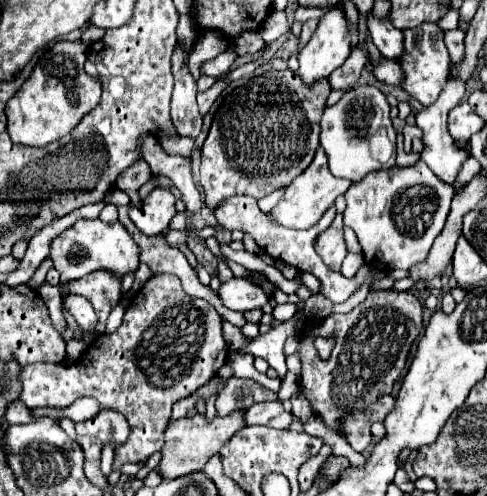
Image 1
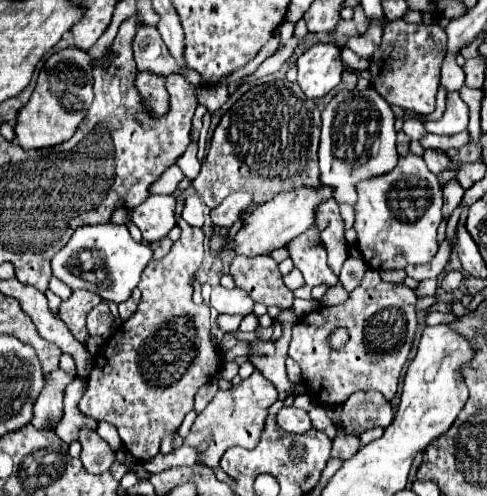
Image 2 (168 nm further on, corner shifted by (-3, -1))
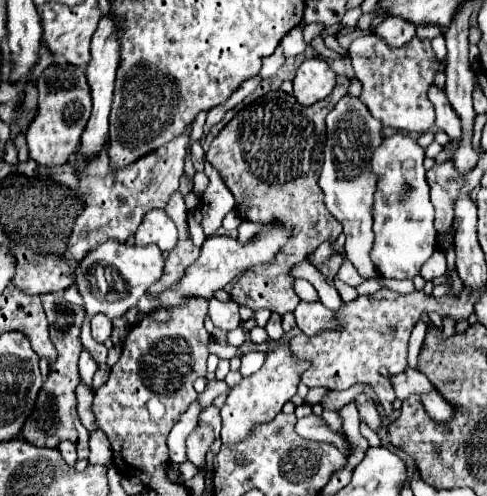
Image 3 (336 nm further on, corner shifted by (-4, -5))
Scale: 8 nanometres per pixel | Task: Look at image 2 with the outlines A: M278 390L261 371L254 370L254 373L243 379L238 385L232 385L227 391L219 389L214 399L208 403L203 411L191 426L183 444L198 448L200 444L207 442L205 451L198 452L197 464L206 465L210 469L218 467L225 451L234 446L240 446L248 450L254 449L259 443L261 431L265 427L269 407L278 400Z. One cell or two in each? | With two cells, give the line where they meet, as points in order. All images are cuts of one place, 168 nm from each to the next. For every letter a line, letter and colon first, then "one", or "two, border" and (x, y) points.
A: one

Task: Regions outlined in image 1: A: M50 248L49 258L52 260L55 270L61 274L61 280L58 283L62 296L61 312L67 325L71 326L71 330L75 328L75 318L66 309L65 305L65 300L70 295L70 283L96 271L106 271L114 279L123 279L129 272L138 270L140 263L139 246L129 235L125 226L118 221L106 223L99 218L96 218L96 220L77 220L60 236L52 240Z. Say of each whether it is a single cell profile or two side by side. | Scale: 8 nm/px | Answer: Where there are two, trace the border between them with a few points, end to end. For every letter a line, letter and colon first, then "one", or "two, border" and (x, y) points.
A: one

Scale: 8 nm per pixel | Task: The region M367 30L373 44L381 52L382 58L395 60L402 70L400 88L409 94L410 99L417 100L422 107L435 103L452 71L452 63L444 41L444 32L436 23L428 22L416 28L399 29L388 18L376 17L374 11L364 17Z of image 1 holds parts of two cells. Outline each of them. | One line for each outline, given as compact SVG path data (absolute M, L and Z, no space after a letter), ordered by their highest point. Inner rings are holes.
M372 10L366 13L364 20L373 44L381 52L382 58L397 61L403 49L401 29L393 26L388 18L376 17Z
M428 22L416 28L401 29L402 54L396 61L402 70L400 88L409 94L410 99L417 100L422 107L435 103L452 71L452 63L444 41L444 32L436 23Z

